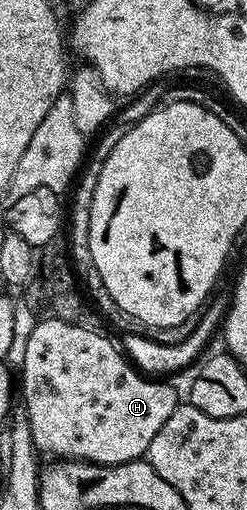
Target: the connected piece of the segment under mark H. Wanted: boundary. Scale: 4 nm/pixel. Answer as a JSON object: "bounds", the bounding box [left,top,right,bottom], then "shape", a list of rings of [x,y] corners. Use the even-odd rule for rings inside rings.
{"bounds":[21,318,177,464],"shape":[[[58,318],[50,319],[40,319],[29,336],[21,369],[23,400],[27,403],[26,423],[30,427],[35,448],[55,451],[63,458],[82,458],[97,464],[127,464],[130,460],[140,459],[153,442],[157,430],[165,426],[169,414],[173,414],[177,406],[174,390],[162,384],[159,381],[162,379],[146,380],[142,371],[134,372],[131,369],[134,367],[125,359],[124,353],[117,350],[116,341],[114,344],[106,340],[101,333],[94,332],[94,327],[67,324]]]}

